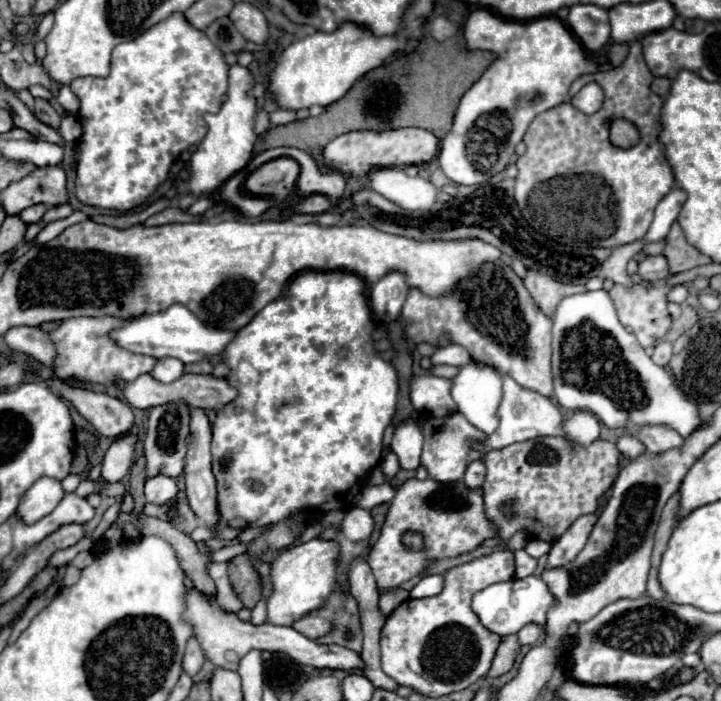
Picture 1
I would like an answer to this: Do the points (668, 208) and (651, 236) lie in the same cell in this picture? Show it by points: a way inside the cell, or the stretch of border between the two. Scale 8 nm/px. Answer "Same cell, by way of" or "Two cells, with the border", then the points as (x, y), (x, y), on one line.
Same cell, by way of (660, 222)

